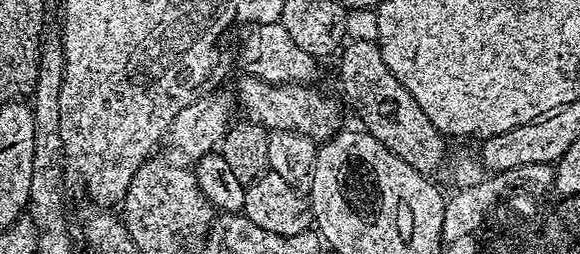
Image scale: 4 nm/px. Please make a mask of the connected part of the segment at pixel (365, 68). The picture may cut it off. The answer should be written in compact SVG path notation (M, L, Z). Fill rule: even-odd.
M355 39L355 40L352 41L351 44L350 43L351 43L351 40L350 40L350 42L348 42L346 44L346 46L344 46L342 48L341 54L338 56L338 59L340 58L339 59L339 87L340 87L341 90L343 90L343 95L344 96L342 95L342 98L345 100L345 103L346 103L346 99L345 98L347 98L348 105L351 106L353 110L355 110L356 117L359 118L361 122L363 122L363 123L360 123L361 127L362 127L362 130L368 131L368 133L371 136L373 136L374 139L376 139L377 141L381 141L381 145L385 145L385 149L389 149L390 151L393 152L394 155L396 155L397 157L401 157L401 161L405 161L405 165L413 165L413 169L417 169L422 175L425 175L425 176L428 176L428 177L434 176L434 174L433 174L434 171L437 170L438 167L442 165L443 158L445 158L446 155L447 155L447 143L448 143L448 140L433 125L433 121L429 121L429 117L425 117L425 109L421 109L421 105L417 105L417 101L413 101L413 97L409 93L409 89L405 89L405 85L401 85L401 81L397 81L397 77L393 77L393 73L389 69L389 65L385 65L385 57L381 57L381 49L379 48L378 42L375 42L375 41L371 40L371 43L370 43L370 41L367 40L367 39Z

